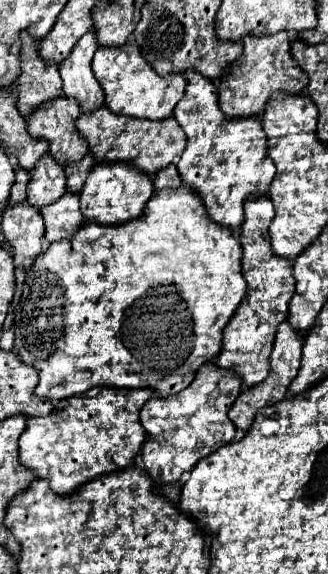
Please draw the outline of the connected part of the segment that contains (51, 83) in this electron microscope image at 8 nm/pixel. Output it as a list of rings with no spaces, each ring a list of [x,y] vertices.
[[[21,33],[21,75],[17,79],[17,109],[23,117],[53,103],[63,95],[57,65],[45,65],[37,53],[37,41]]]

